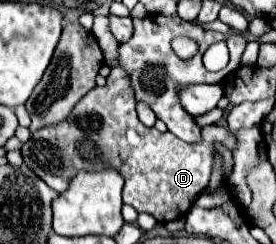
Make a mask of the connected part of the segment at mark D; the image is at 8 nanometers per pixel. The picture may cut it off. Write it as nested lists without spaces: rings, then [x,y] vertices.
[[[95,17],[95,25],[91,29],[91,33],[97,37],[97,43],[101,45],[103,53],[105,53],[105,61],[113,61],[113,69],[107,77],[107,85],[105,87],[95,87],[91,89],[73,109],[73,113],[57,123],[57,125],[47,125],[39,131],[35,131],[31,135],[31,139],[27,143],[23,143],[21,153],[23,153],[23,161],[55,191],[63,193],[69,187],[71,177],[81,171],[93,171],[93,169],[103,169],[103,167],[117,167],[119,173],[125,179],[125,187],[123,187],[123,203],[135,207],[139,213],[149,213],[153,215],[159,223],[169,223],[175,219],[181,219],[193,205],[193,201],[207,189],[211,173],[213,173],[213,161],[215,155],[221,155],[215,149],[215,143],[223,143],[229,151],[233,151],[237,147],[237,137],[233,135],[233,131],[229,131],[227,127],[221,125],[207,125],[203,127],[203,141],[201,143],[185,143],[181,139],[177,139],[173,133],[159,133],[155,127],[145,127],[139,119],[137,119],[137,111],[135,111],[135,97],[129,85],[129,77],[125,71],[121,71],[121,67],[117,65],[117,39],[109,33],[107,29],[109,19],[107,17]]]

